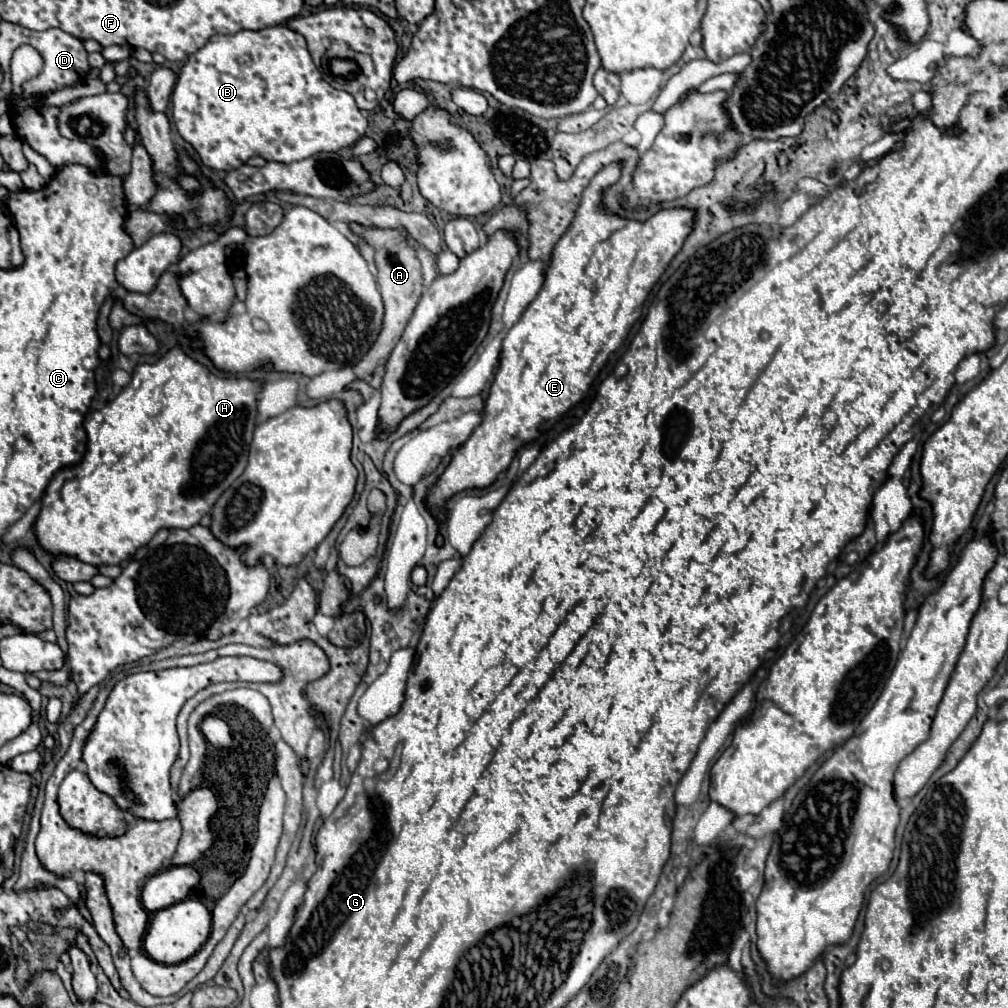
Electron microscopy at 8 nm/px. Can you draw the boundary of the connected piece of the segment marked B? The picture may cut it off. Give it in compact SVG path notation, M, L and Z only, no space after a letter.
M286 26L212 36L204 48L188 58L174 88L176 112L172 116L176 128L194 146L202 164L214 170L238 170L250 156L288 164L318 152L338 152L356 144L368 128L368 120L358 110L354 98L324 82L308 54L306 40Z

